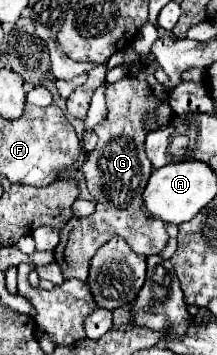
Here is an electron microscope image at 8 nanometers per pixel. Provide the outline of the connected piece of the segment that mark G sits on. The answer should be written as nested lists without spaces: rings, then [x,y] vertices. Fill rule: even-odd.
[[[156,64],[140,66],[138,78],[126,76],[116,84],[108,84],[106,88],[108,116],[104,122],[94,126],[94,132],[98,134],[98,144],[82,164],[88,190],[96,200],[96,210],[86,218],[72,216],[60,230],[60,244],[54,248],[54,258],[60,264],[64,278],[78,278],[86,282],[88,264],[94,252],[102,244],[106,244],[110,236],[124,238],[131,249],[142,256],[158,254],[166,246],[168,234],[164,230],[164,222],[146,216],[140,208],[142,188],[146,186],[146,180],[152,172],[152,164],[144,150],[146,132],[142,126],[142,112],[146,112],[146,108],[154,108],[154,112],[158,112],[158,120],[162,120],[162,126],[168,124],[172,118],[168,94],[162,84],[154,80],[154,70]]]

